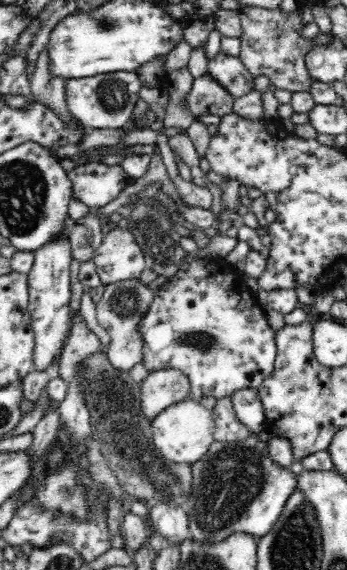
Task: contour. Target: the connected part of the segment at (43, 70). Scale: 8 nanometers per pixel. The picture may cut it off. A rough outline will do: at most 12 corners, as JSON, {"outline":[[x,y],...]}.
{"outline":[[45,49],[29,85],[32,100],[49,107],[69,129],[81,123],[66,103],[66,81],[49,73]]}

